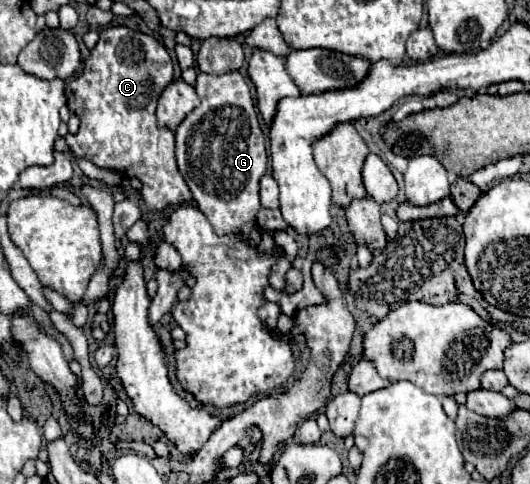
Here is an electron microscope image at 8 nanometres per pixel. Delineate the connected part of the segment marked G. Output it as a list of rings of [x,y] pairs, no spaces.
[[[230,71],[224,75],[198,73],[194,89],[202,103],[190,111],[174,131],[178,169],[190,187],[198,209],[208,217],[216,233],[238,233],[244,223],[256,221],[260,209],[258,181],[268,165],[266,141],[250,87],[240,71]]]

